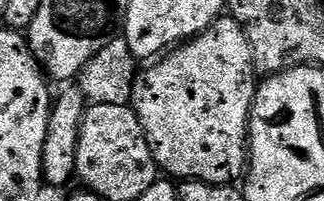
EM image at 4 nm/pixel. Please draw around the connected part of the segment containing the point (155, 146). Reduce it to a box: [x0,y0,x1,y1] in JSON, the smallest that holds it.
[130,16,257,185]

